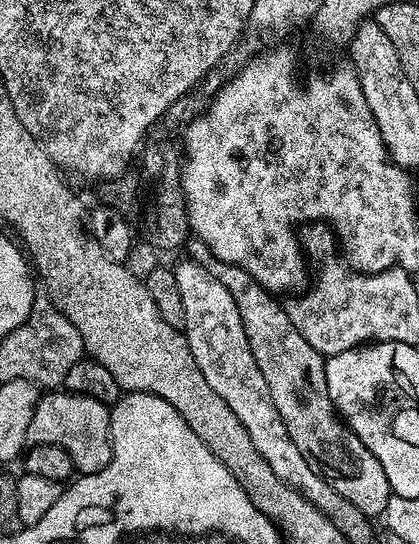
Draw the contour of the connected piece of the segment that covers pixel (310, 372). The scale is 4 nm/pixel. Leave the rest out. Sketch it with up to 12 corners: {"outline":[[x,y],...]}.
{"outline":[[201,240],[187,250],[242,314],[294,446],[369,518],[392,496],[340,419],[325,357],[287,307]]}

